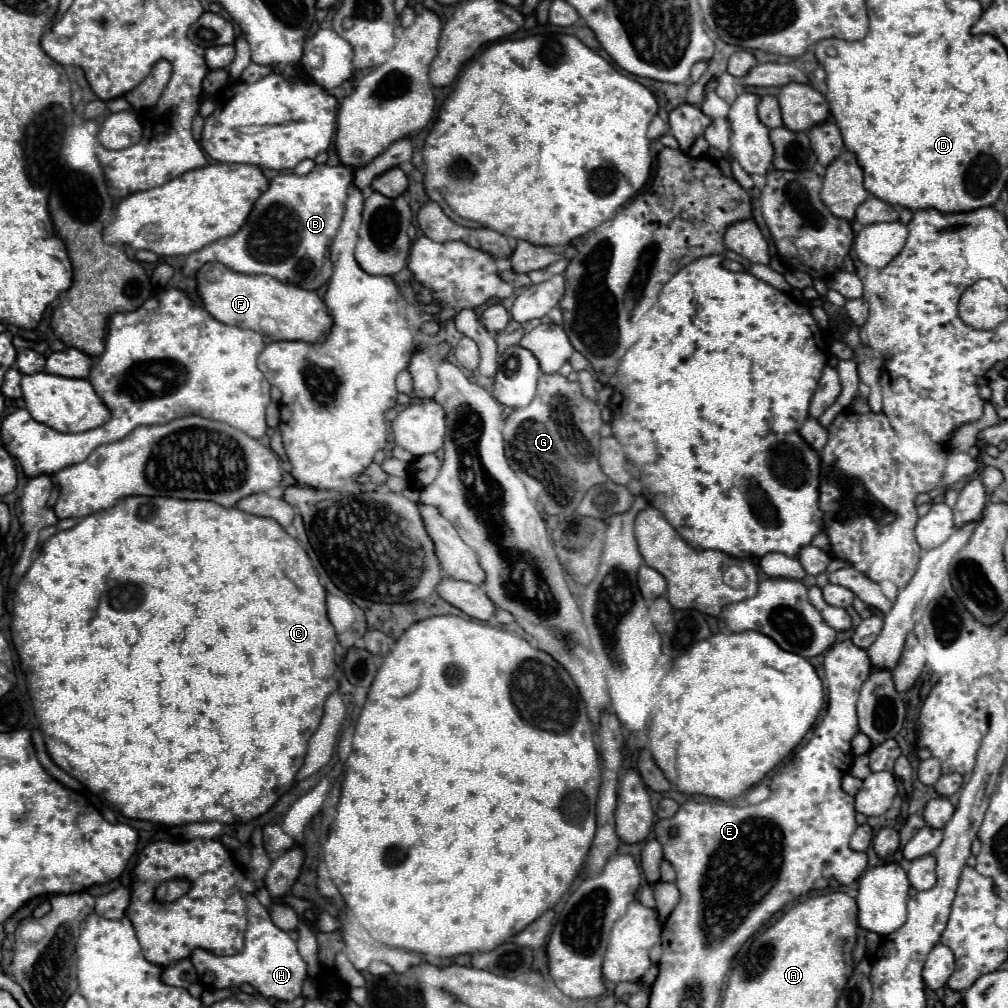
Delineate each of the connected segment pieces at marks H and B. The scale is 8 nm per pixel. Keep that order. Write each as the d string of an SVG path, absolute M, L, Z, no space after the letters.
M246 895L246 907L248 907L248 927L242 953L232 957L218 957L204 949L196 949L190 955L190 961L194 963L202 983L212 989L226 989L248 983L266 999L280 999L290 1003L296 997L300 997L300 989L306 979L306 963L298 955L296 941L292 941L286 931L278 929L272 923L268 911L258 903L254 895Z
M316 165L308 175L280 173L256 201L244 227L226 239L218 239L184 259L184 275L194 273L208 261L218 261L236 273L270 275L302 289L318 289L330 279L328 251L344 217L344 199L354 181L352 169Z

